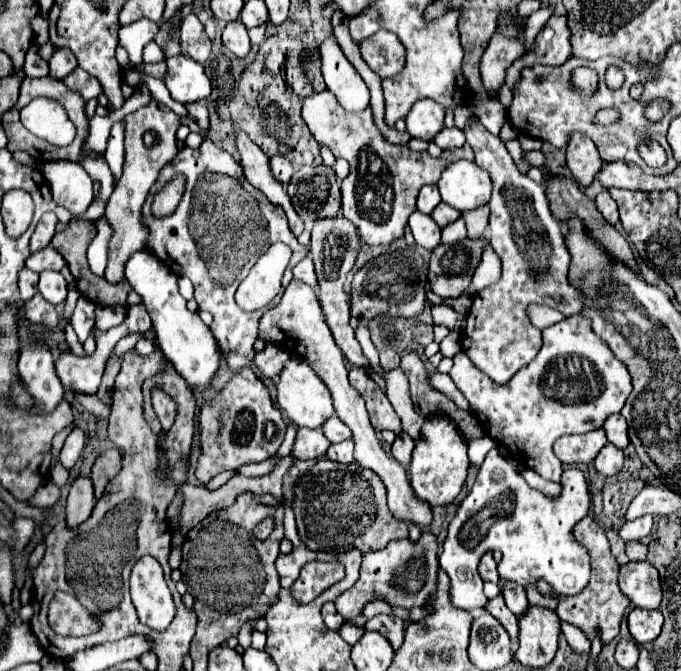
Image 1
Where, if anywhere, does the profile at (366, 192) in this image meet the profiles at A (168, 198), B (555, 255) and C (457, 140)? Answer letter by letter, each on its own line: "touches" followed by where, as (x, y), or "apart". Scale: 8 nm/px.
A: apart
B: touches (471, 149)
C: touches (454, 147)

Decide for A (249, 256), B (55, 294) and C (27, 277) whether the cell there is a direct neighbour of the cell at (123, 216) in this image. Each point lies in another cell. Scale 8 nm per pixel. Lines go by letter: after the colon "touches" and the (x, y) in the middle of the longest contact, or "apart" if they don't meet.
A: touches (145, 200)
B: apart
C: apart

